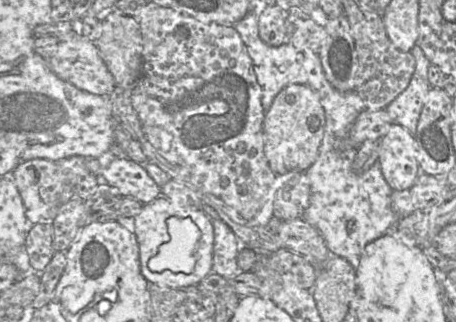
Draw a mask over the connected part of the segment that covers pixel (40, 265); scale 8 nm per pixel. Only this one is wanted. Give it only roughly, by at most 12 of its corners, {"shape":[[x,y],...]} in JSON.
{"shape":[[51,222],[30,226],[24,249],[40,273],[55,253]]}

